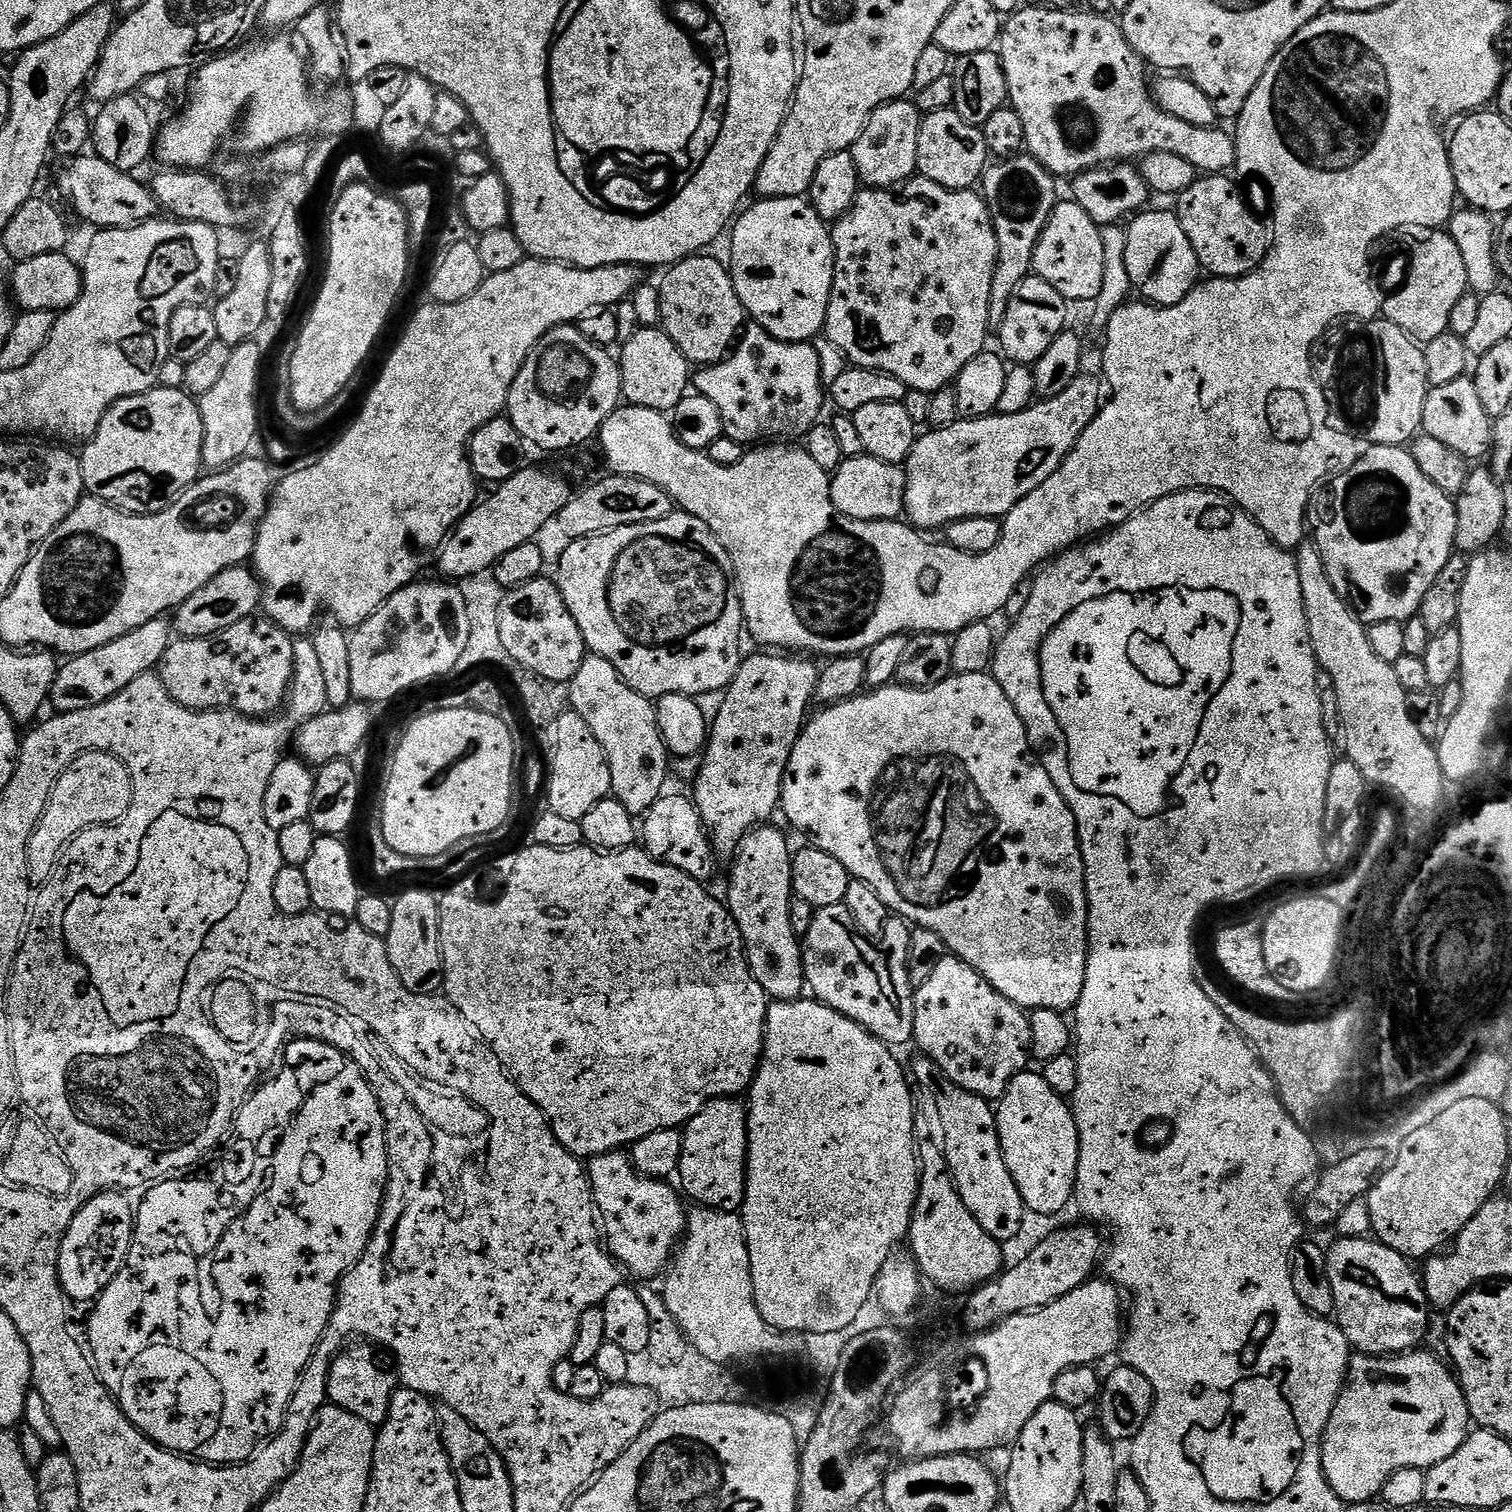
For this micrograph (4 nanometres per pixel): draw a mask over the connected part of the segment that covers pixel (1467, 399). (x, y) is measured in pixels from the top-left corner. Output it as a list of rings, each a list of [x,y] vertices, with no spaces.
[[[1463,375],[1454,382],[1446,382],[1446,386],[1429,387],[1424,403],[1423,435],[1438,438],[1438,442],[1450,446],[1450,450],[1462,454],[1469,462],[1480,462],[1491,453],[1493,427],[1493,417],[1482,410],[1475,379]]]

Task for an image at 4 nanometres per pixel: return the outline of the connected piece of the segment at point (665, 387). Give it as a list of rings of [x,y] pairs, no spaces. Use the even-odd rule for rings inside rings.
[[[659,327],[637,328],[634,338],[623,341],[621,348],[618,363],[623,399],[637,408],[671,413],[690,388],[690,365],[682,350]]]

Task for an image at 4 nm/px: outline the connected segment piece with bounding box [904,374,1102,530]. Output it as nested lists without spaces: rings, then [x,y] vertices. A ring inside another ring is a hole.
[[[1081,374],[1074,378],[1074,382],[1070,382],[1070,386],[1066,386],[1066,390],[1062,390],[1062,394],[1049,400],[1033,402],[1018,414],[993,414],[983,416],[981,420],[957,419],[955,424],[947,424],[945,428],[932,428],[925,436],[923,433],[910,450],[904,468],[904,511],[907,519],[920,530],[944,530],[949,524],[962,518],[1007,516],[1013,506],[1026,498],[1026,494],[1038,490],[1038,486],[1042,486],[1042,482],[1046,482],[1046,478],[1050,478],[1050,474],[1054,474],[1062,466],[1086,426],[1090,426],[1090,422],[1094,422],[1094,418],[1100,413],[1101,381],[1097,380],[1088,374]]]

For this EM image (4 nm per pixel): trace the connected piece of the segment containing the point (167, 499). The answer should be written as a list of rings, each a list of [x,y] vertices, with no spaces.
[[[155,387],[137,396],[127,396],[109,408],[92,439],[79,453],[84,490],[89,497],[110,504],[133,516],[149,516],[175,504],[202,475],[204,427],[199,403],[183,388]]]

